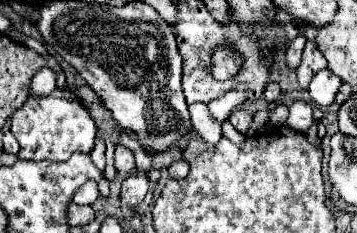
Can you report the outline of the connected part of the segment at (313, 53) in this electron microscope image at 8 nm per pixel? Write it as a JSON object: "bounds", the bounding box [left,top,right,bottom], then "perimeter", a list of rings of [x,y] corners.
{"bounds":[297,41,327,89],"perimeter":[[[307,41],[305,43],[305,49],[303,49],[303,61],[297,69],[297,77],[299,77],[299,85],[303,89],[309,87],[309,81],[313,79],[313,75],[321,69],[327,67],[327,61],[323,57],[323,53],[317,49],[317,45],[313,41]]]}

